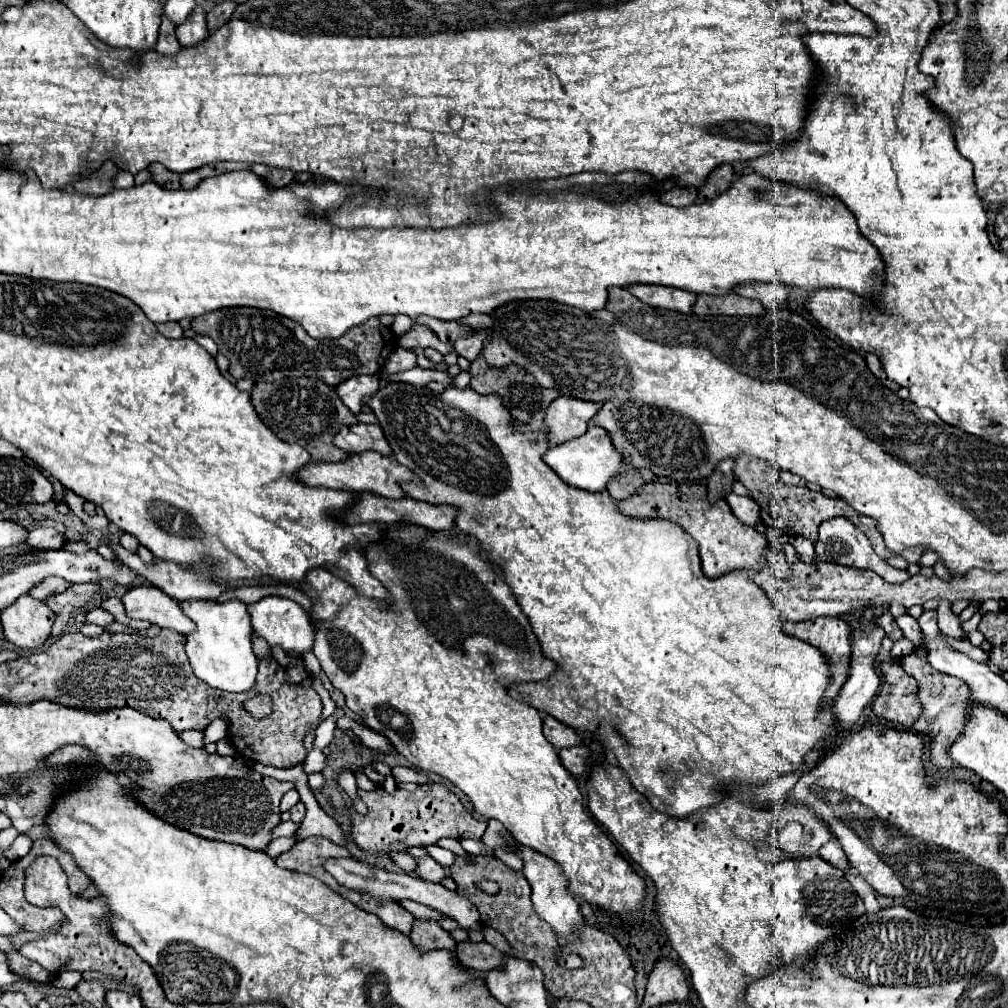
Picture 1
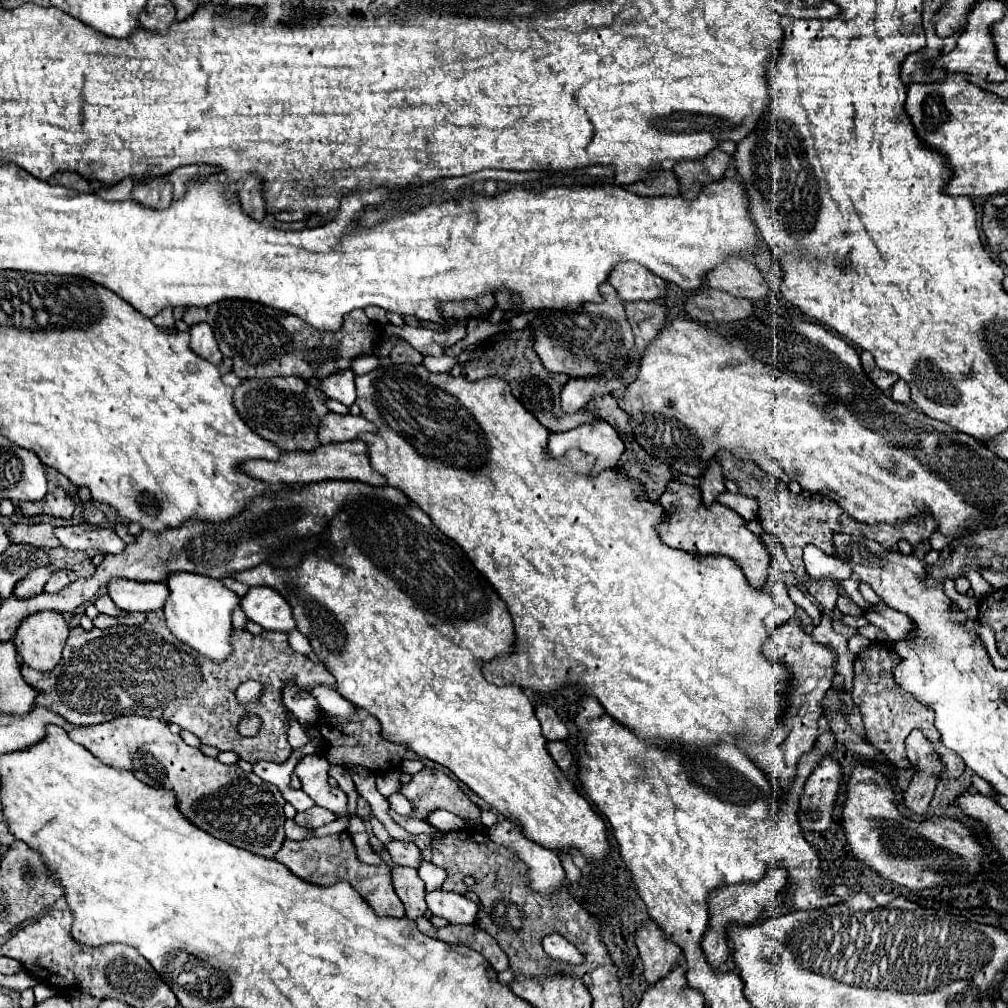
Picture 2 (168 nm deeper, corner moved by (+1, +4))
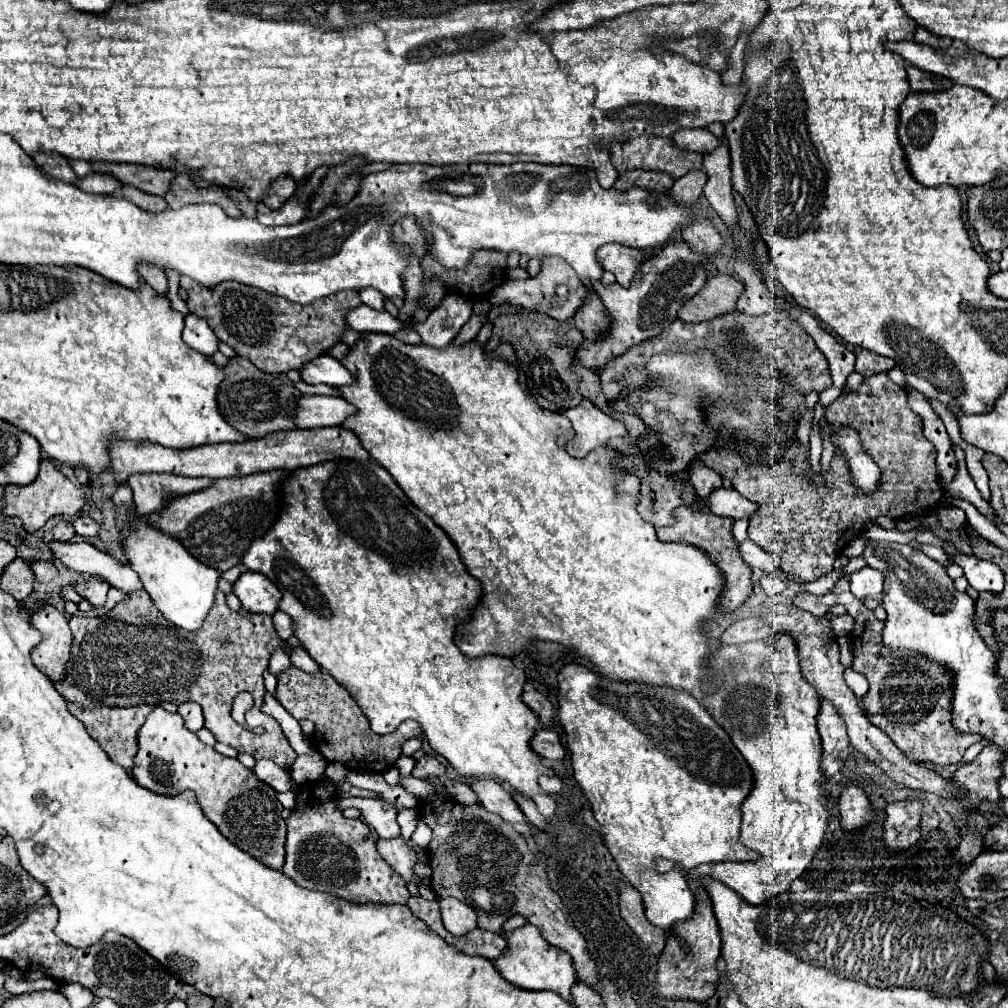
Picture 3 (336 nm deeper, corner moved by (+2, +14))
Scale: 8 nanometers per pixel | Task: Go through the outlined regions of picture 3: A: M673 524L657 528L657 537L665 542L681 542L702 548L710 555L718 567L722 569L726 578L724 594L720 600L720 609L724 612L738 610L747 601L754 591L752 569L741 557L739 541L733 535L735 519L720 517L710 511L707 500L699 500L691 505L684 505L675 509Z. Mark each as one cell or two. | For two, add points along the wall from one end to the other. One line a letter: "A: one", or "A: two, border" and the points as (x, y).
A: one

